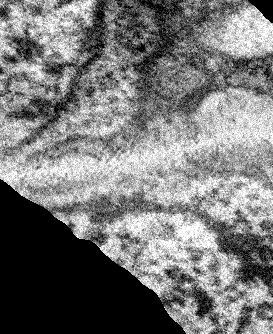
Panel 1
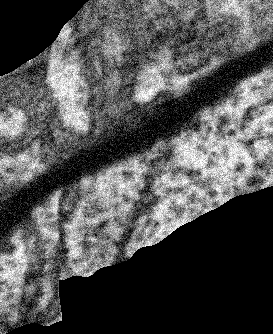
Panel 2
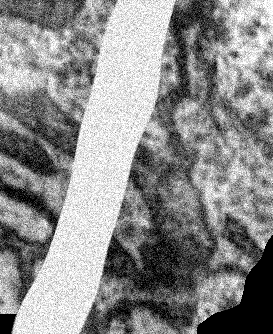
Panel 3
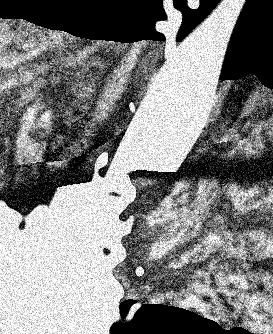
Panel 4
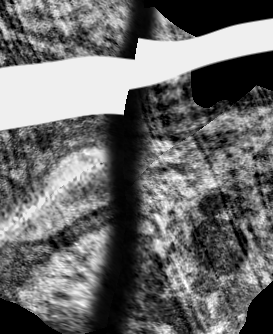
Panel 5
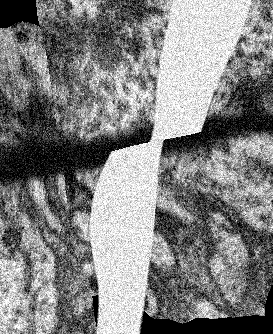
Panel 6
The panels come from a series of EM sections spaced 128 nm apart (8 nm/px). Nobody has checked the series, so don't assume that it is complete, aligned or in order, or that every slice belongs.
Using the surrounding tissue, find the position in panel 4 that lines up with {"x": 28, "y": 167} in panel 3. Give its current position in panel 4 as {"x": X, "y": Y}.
{"x": 101, "y": 127}

